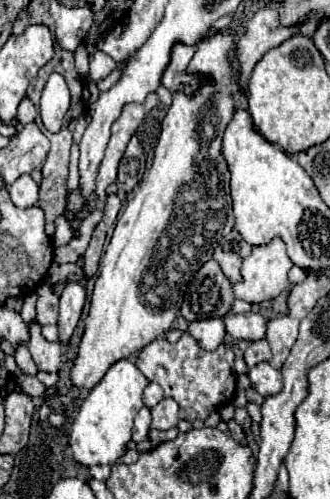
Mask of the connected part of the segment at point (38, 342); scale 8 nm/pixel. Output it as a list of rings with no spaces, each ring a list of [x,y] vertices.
[[[31,321],[29,325],[29,351],[33,355],[35,365],[41,371],[47,373],[57,373],[59,363],[61,363],[61,353],[59,353],[59,343],[49,343],[41,335],[41,325],[37,321]]]

